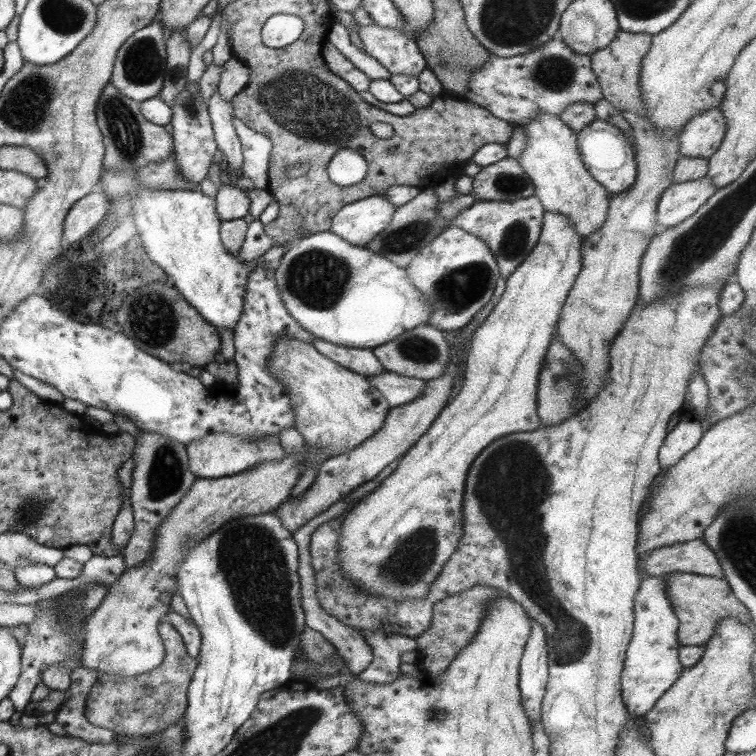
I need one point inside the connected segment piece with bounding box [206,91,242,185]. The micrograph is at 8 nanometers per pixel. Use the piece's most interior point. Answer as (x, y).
(220, 112)

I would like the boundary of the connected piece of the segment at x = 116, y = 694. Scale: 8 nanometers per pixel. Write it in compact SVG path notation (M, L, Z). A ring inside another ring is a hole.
M164 619L159 623L158 633L165 656L157 668L137 677L99 674L84 706L84 715L89 724L110 730L115 735L149 736L181 722L187 706L186 691L198 661L186 653L180 634ZM143 689L151 689L151 692L146 694Z

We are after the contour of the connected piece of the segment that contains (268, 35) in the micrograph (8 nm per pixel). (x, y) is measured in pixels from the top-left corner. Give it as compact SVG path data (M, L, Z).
M273 14L260 30L261 42L270 49L280 49L294 43L303 32L301 18L292 14Z

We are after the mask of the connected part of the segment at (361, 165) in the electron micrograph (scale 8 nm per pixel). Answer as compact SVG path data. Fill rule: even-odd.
M342 148L331 157L326 168L329 180L345 188L361 182L368 174L368 164L358 153Z

